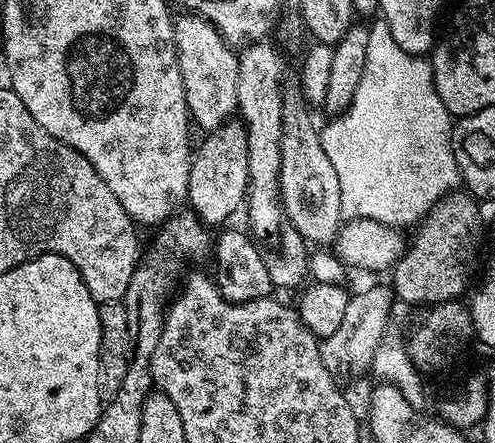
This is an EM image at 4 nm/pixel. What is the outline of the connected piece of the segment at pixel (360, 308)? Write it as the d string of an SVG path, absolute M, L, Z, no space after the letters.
M387 285L384 286L372 286L360 294L354 292L349 295L341 326L333 335L321 341L320 355L328 371L333 374L339 372L358 374L366 372L371 367L376 346L392 316L390 310L392 302L394 303L394 294Z

